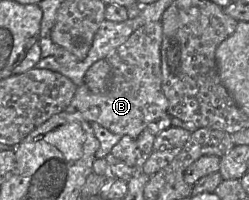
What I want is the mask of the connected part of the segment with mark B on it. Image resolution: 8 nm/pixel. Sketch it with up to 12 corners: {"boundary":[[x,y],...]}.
{"boundary":[[161,21],[106,59],[110,86],[82,84],[66,111],[136,136],[167,113]]}

